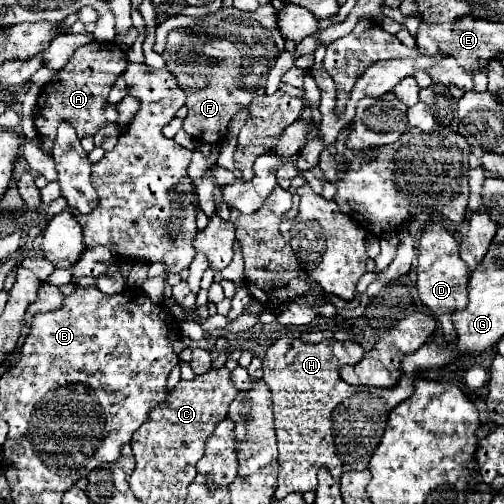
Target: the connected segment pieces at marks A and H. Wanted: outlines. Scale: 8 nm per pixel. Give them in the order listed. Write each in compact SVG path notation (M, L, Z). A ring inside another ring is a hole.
M92 41L88 45L78 47L72 53L70 61L44 85L44 89L38 95L38 103L34 107L34 125L42 141L42 151L46 155L50 155L52 151L56 129L62 121L72 123L78 139L96 135L102 127L108 125L108 119L104 117L106 97L116 79L126 71L126 65L128 65L126 53L116 43Z
M282 337L276 343L268 347L268 353L264 357L264 383L268 385L272 393L272 409L274 409L274 431L278 441L278 487L274 497L282 499L292 491L306 493L316 491L318 481L316 473L320 467L326 467L330 475L338 481L344 471L362 471L368 467L370 457L374 449L378 447L386 421L390 411L406 401L412 391L414 383L410 377L402 375L400 383L390 389L376 389L376 387L352 387L340 379L340 367L342 365L356 365L364 357L364 349L358 343L352 341L320 341L316 345L302 343L300 339L288 339Z

